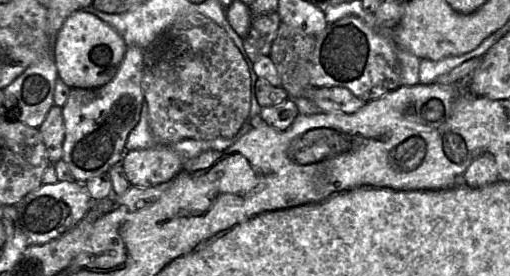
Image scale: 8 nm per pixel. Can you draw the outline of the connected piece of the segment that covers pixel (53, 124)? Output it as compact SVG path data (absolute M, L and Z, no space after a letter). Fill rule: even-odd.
M54 104L38 129L42 135L51 164L56 163L62 159L65 138L62 107Z

